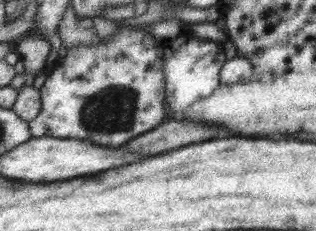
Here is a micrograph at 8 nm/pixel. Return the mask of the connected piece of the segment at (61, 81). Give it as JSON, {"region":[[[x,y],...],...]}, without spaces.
{"region":[[[123,27],[107,37],[107,41],[69,48],[65,57],[59,58],[50,68],[50,74],[39,92],[41,112],[29,121],[31,136],[88,140],[97,146],[119,148],[129,139],[154,130],[163,123],[165,89],[162,42],[145,29]]]}

